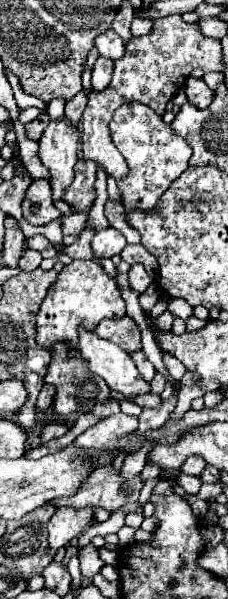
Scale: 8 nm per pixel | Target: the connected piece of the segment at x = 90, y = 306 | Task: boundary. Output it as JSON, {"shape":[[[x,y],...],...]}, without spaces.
{"shape":[[[72,260],[72,264],[64,266],[64,270],[58,274],[58,282],[50,286],[48,296],[42,302],[42,308],[36,316],[36,340],[44,348],[52,348],[52,344],[56,342],[68,342],[76,346],[80,324],[84,324],[86,330],[94,330],[100,324],[100,320],[116,320],[122,316],[126,316],[126,304],[120,296],[116,280],[108,276],[96,260]]]}

